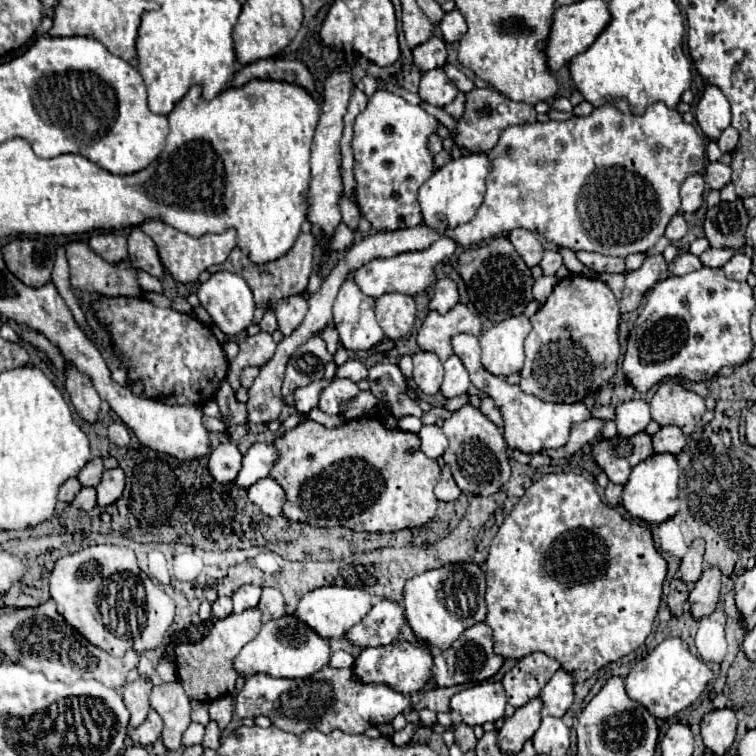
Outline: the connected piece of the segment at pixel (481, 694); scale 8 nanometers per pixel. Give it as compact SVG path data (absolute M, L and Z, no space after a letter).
M482 682L452 696L450 710L468 726L496 722L504 716L506 694L502 682Z

